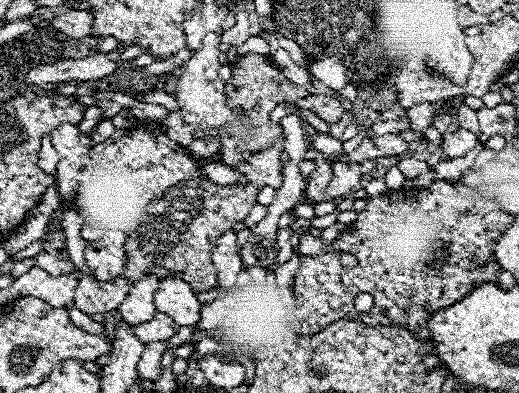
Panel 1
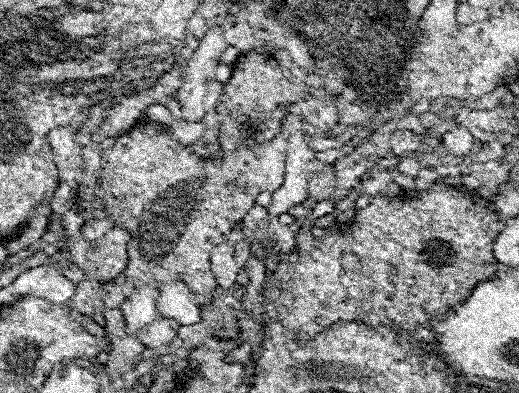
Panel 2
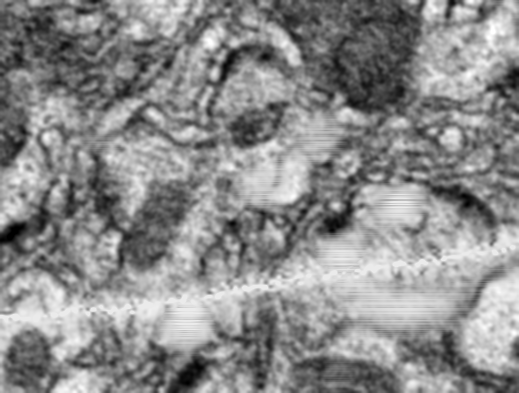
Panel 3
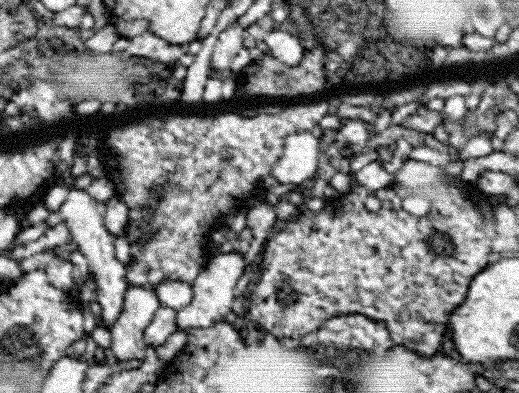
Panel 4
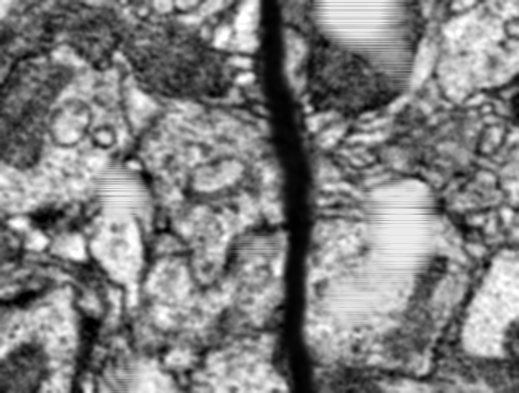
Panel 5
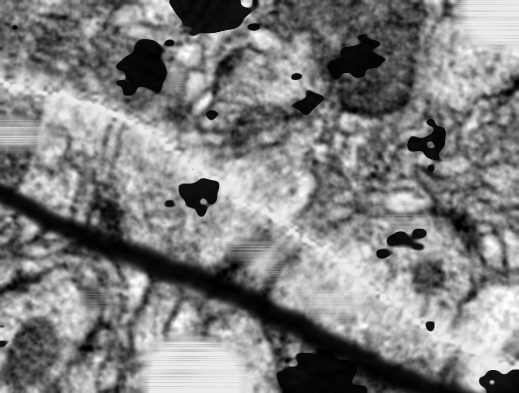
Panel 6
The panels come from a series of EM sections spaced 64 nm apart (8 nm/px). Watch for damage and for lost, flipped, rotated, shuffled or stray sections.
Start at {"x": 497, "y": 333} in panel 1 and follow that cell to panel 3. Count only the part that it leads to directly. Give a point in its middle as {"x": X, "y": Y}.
{"x": 513, "y": 330}

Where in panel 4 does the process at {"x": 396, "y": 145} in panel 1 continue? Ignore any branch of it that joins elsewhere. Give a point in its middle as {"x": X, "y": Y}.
{"x": 427, "y": 122}

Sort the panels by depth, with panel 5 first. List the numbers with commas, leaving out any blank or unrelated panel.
5, 6, 4, 3, 2, 1

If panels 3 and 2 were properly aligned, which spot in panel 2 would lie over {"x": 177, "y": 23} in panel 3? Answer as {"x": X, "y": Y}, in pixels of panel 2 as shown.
{"x": 184, "y": 22}

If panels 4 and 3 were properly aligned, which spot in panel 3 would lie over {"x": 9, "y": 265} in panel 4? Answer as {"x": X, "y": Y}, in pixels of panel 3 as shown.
{"x": 5, "y": 284}

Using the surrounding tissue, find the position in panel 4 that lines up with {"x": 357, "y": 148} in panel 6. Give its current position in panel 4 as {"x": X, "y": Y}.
{"x": 363, "y": 121}

